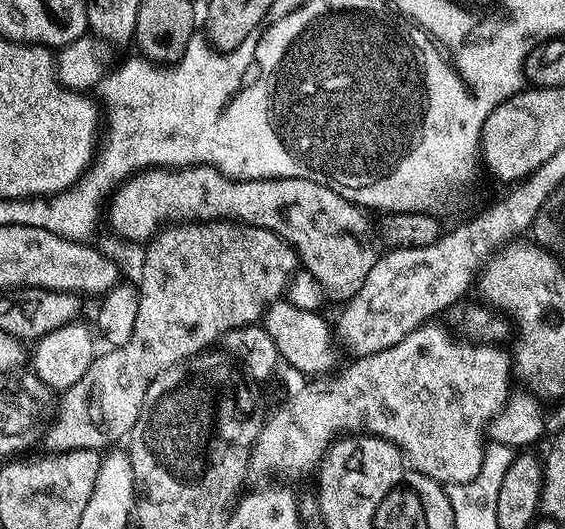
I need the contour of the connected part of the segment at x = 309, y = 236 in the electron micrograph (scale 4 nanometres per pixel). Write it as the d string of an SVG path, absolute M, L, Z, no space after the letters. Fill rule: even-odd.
M156 167L149 171L139 171L114 192L108 203L108 219L109 215L115 233L139 245L153 239L160 228L171 221L229 219L263 227L276 233L294 248L299 264L308 273L312 273L312 277L316 277L327 300L351 299L360 289L366 271L372 269L376 258L372 219L370 223L369 217L366 216L369 214L357 203L340 197L340 193L307 179L230 179L227 175L221 175L214 167Z

